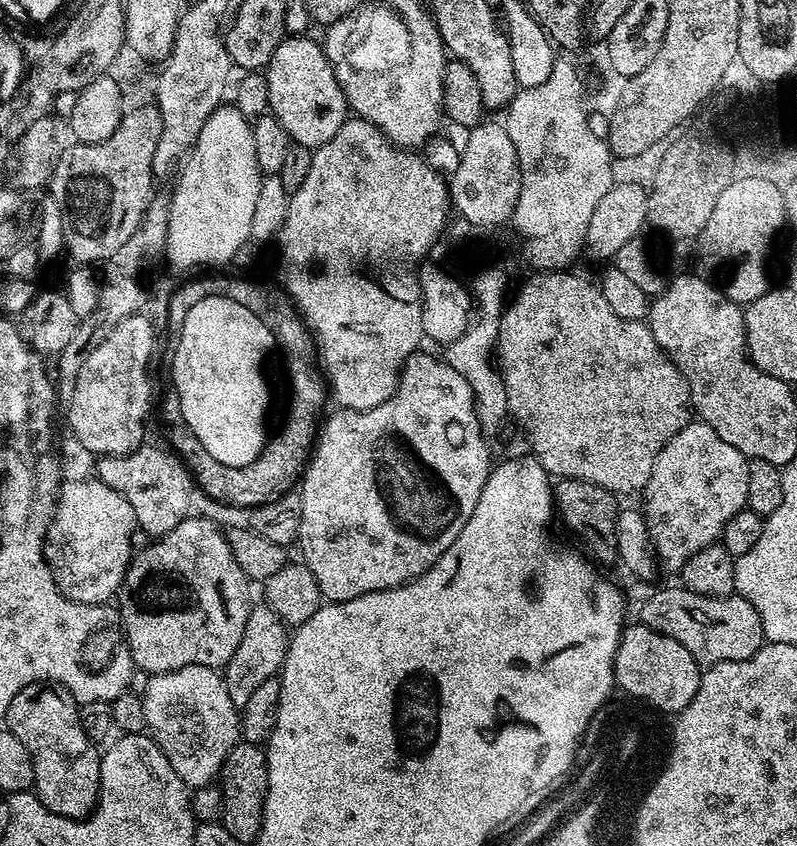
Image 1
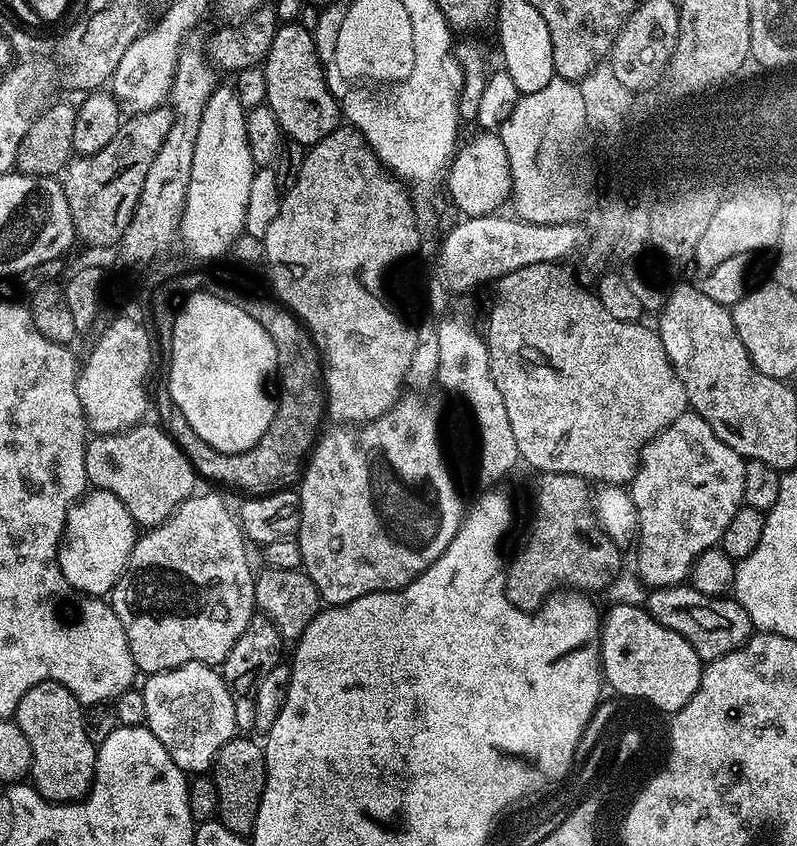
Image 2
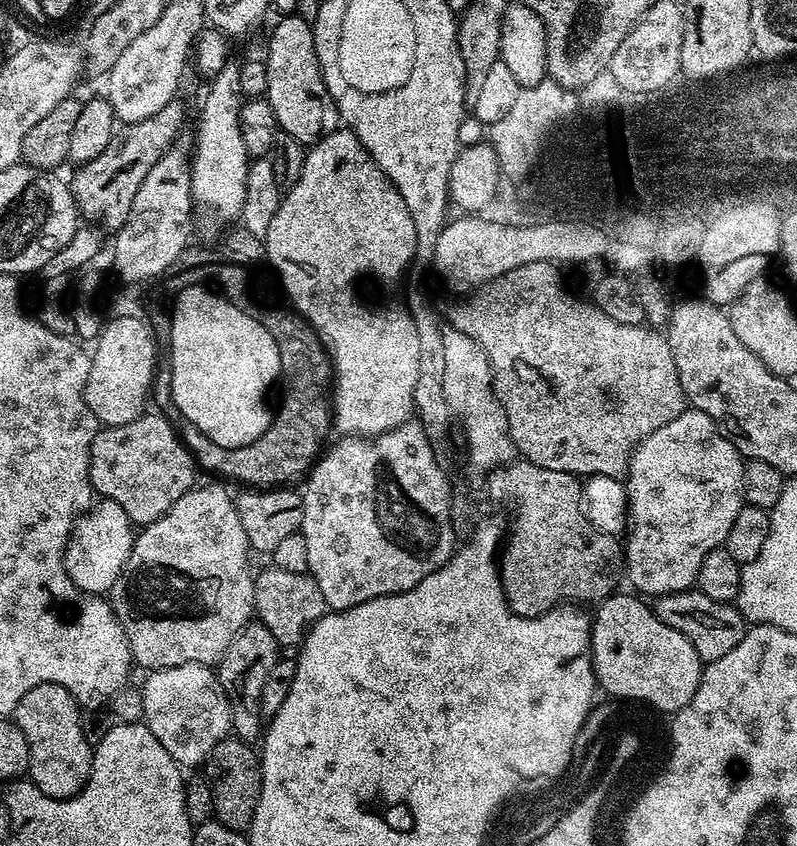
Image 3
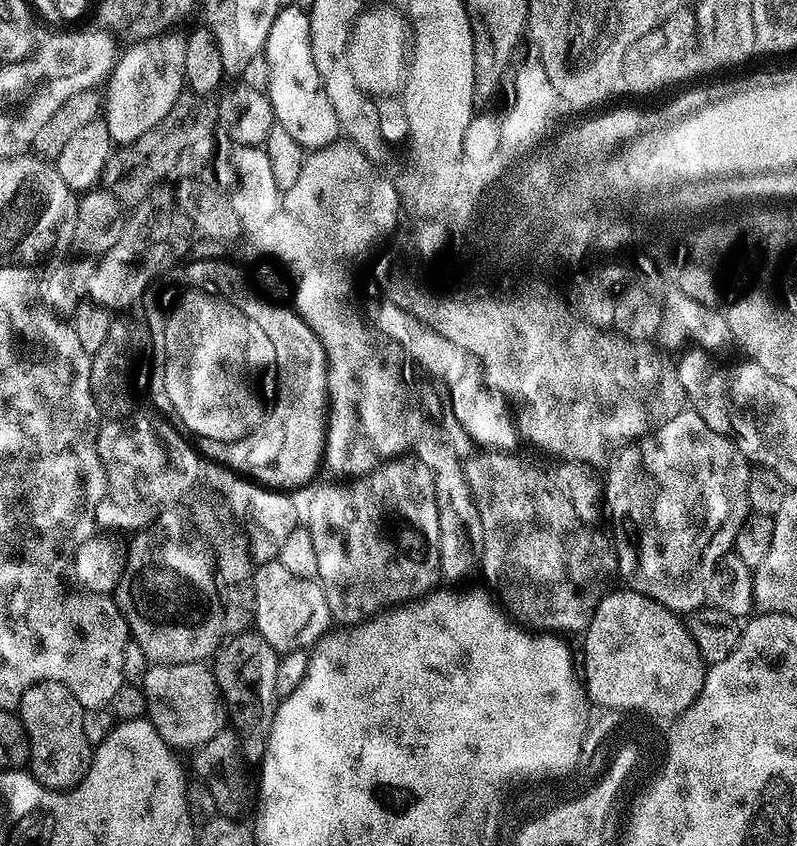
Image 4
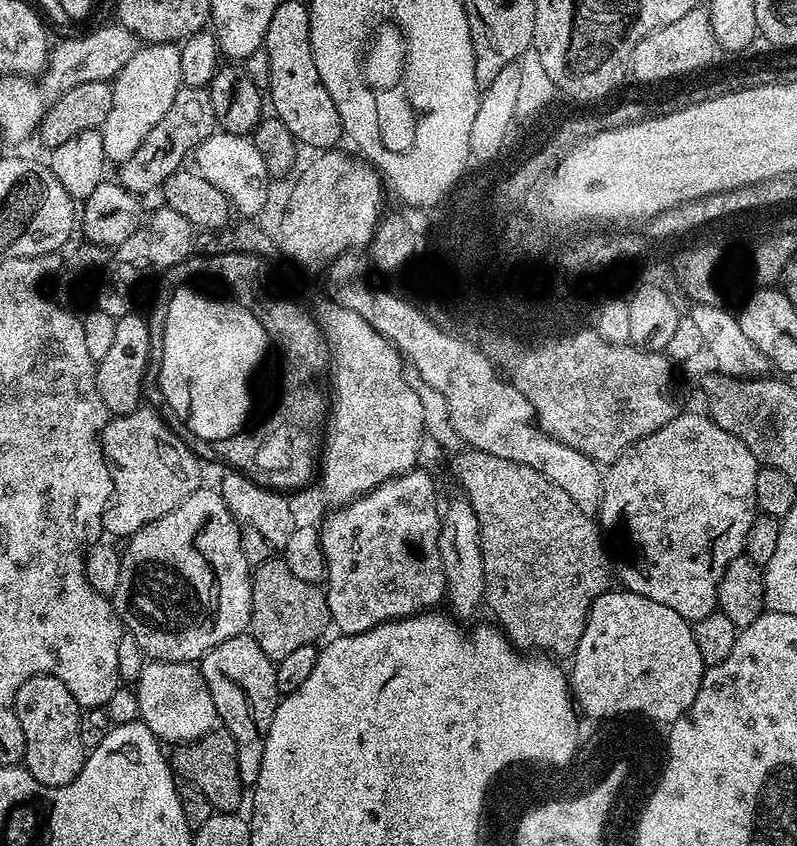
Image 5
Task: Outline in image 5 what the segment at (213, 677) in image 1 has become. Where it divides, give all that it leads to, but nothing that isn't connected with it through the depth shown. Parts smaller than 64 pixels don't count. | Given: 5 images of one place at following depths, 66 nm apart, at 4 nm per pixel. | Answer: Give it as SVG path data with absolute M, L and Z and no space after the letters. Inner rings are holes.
M145 663L134 691L140 707L140 720L161 741L191 742L199 740L217 727L218 717L214 698L204 676L193 663Z

